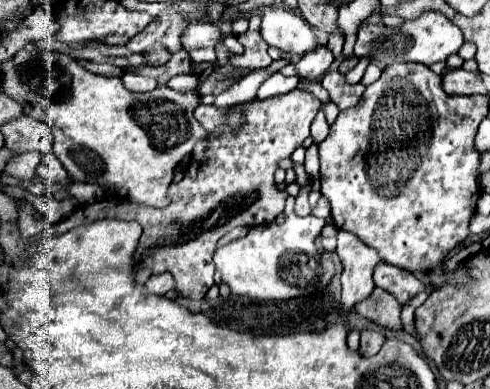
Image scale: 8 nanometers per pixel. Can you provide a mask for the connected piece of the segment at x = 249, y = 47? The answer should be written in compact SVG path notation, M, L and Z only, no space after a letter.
M250 17L250 27L246 33L238 35L238 43L244 47L244 53L230 53L228 65L238 69L260 69L268 67L272 63L272 57L268 55L268 45L260 37L260 17Z

